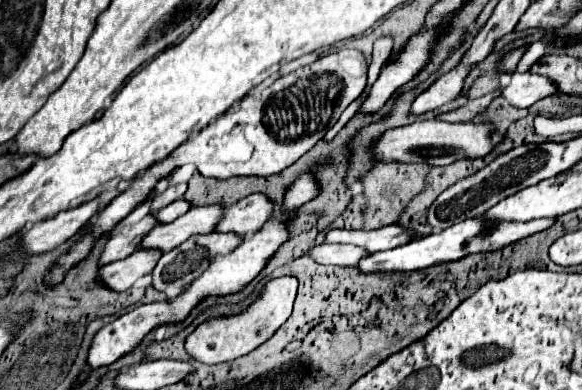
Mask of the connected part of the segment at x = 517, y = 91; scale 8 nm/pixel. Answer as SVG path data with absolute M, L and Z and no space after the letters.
M514 71L510 83L502 89L502 97L514 107L530 107L536 101L552 95L552 91L556 91L556 85L550 83L550 79L542 75Z

